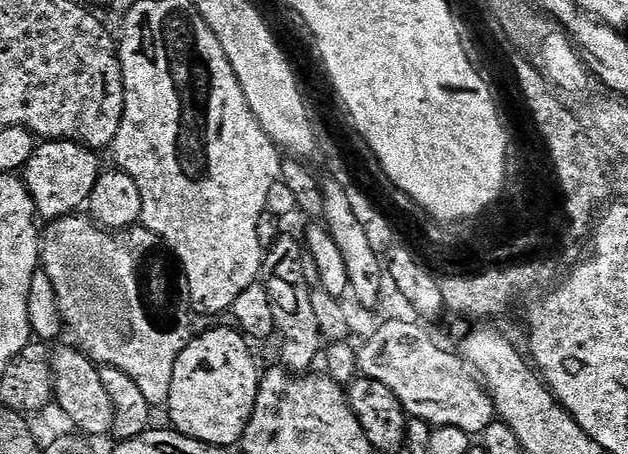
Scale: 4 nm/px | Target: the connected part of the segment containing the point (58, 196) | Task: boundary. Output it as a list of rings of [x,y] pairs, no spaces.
[[[52,140],[39,143],[32,158],[22,170],[22,181],[29,190],[37,215],[46,222],[79,211],[89,201],[102,166],[95,149],[72,140]]]

